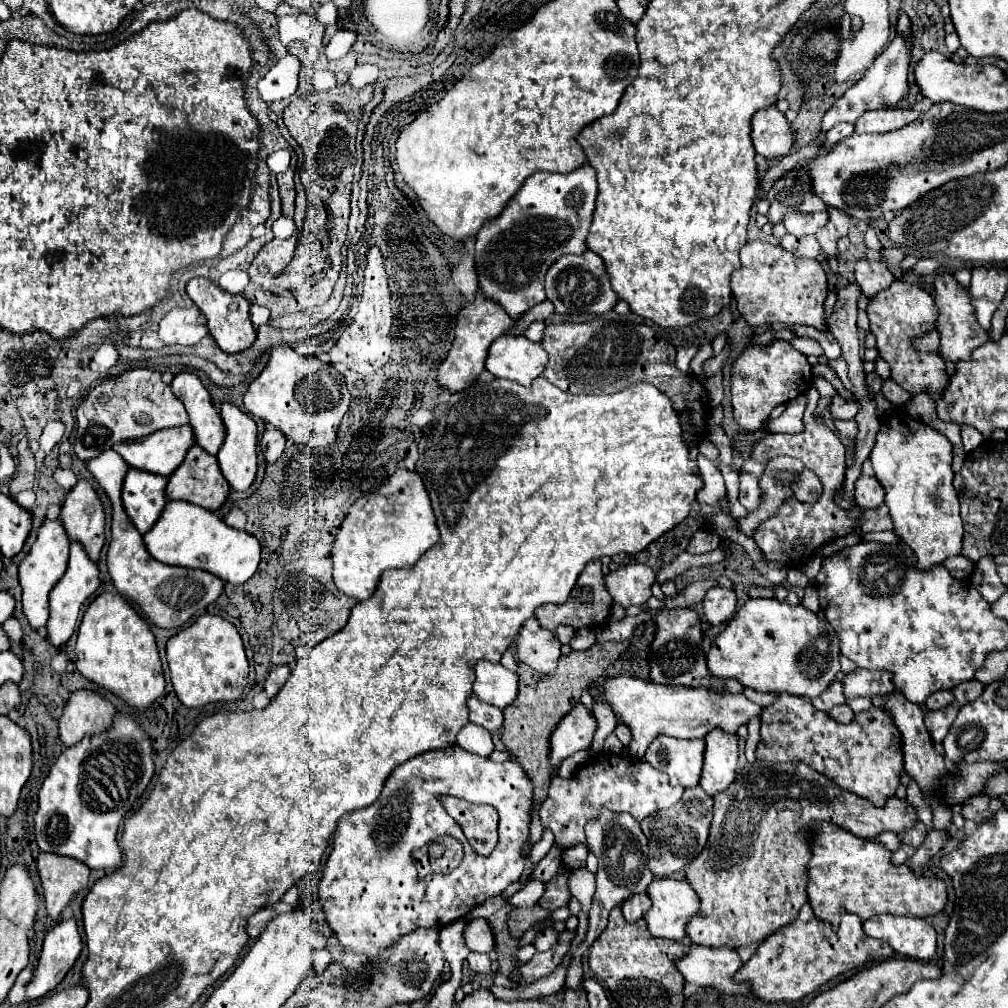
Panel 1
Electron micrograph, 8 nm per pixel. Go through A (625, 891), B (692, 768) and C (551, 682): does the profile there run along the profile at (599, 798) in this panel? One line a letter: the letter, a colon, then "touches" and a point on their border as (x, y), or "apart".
A: touches (601, 815)
B: touches (663, 772)
C: touches (547, 790)

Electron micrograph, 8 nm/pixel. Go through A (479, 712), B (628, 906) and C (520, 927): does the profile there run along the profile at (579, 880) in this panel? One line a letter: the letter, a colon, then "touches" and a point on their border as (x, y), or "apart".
A: apart
B: apart
C: apart

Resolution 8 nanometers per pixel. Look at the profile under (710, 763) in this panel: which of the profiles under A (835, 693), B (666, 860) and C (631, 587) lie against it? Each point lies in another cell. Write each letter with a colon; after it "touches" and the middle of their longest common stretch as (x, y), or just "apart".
A: apart
B: touches (705, 791)
C: apart

